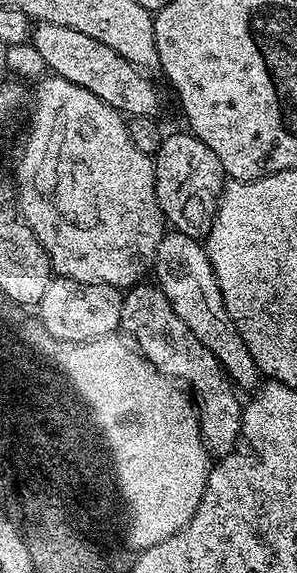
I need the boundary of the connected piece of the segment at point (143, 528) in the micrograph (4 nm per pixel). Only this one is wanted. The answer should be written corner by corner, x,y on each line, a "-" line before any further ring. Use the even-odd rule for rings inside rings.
104,340
91,342
84,348
69,348
64,355
65,368
69,368
69,372
73,373
73,381
79,386
79,394
82,398
87,399
87,406
95,409
95,422
98,427
104,428
104,440
111,445
111,454
113,461
117,464
119,470
119,481
121,487
121,496
124,500
124,508
126,510
125,520
127,520
127,542
131,546
136,546
136,551
142,552
150,548
156,542
157,536
166,536
175,534
178,530
189,524
189,520
197,512
197,504
201,504
201,496
205,490
207,483
207,471
209,469
209,451
203,444
203,437
199,431
199,421
193,402
186,393
179,394
178,390
173,387
172,379
159,375
152,362
146,362
142,354
132,352
128,347
124,347
119,340

